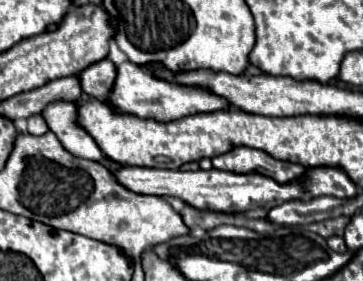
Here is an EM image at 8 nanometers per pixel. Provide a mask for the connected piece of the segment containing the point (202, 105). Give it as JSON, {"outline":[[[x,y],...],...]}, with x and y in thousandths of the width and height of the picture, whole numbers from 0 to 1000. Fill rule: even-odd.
{"outline":[[[342,217],[325,238],[325,274],[314,295],[314,317],[298,345],[298,359],[331,395],[331,402],[358,402],[380,409],[391,423],[430,423],[430,431],[485,431],[518,409],[540,402],[584,402],[584,395],[612,395],[634,381],[634,367],[556,310],[523,310],[523,302],[496,302],[479,288],[457,288],[441,274],[424,274],[413,253],[397,238],[380,238],[358,217]]]}

